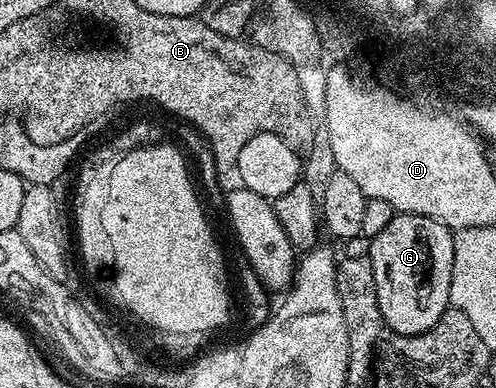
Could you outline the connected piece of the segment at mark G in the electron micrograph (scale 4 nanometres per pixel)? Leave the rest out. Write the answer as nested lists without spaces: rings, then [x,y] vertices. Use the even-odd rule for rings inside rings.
[[[397,213],[377,237],[371,238],[369,245],[372,246],[366,250],[366,256],[372,265],[378,307],[382,311],[382,319],[386,319],[389,327],[401,337],[427,334],[428,329],[434,327],[434,323],[438,323],[440,316],[450,308],[448,296],[454,266],[453,234],[453,230],[429,217]]]

